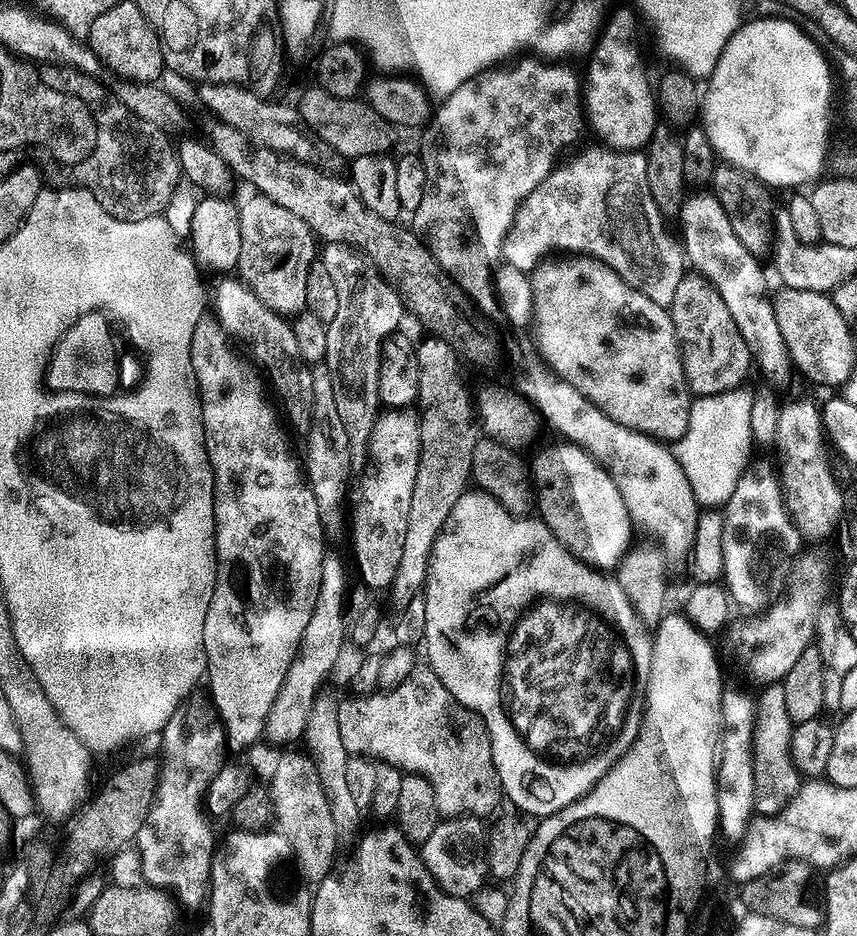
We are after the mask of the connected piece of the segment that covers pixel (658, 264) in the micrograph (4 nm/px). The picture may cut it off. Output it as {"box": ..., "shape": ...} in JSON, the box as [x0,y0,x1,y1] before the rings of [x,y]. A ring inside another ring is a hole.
{"box":[503,147,686,308],"shape":[[[612,147],[588,148],[568,166],[557,167],[551,176],[530,193],[516,212],[515,221],[504,243],[503,263],[529,274],[549,259],[551,252],[579,254],[600,260],[617,272],[634,290],[646,294],[650,302],[668,308],[674,302],[678,282],[686,275],[684,245],[677,233],[668,229],[664,209],[658,206],[646,178],[647,155],[643,151],[616,151]]]}

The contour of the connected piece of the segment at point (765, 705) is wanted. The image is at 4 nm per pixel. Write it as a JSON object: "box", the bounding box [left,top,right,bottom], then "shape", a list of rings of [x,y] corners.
{"box":[751,683,802,816],"shape":[[[783,683],[769,684],[755,701],[756,721],[753,724],[751,762],[754,766],[756,812],[762,816],[779,816],[796,797],[802,785],[800,772],[791,757],[791,736],[794,727],[786,710],[786,690]]]}

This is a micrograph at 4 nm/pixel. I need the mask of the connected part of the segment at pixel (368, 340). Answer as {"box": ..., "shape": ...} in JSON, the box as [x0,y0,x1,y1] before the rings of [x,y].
{"box":[318,244,406,466],"shape":[[[324,244],[318,263],[326,266],[338,293],[336,317],[334,322],[327,324],[324,363],[328,365],[334,382],[334,402],[350,442],[352,463],[360,466],[370,451],[376,419],[382,411],[378,394],[382,348],[390,336],[401,331],[400,323],[406,317],[404,299],[375,264],[356,248],[345,244]]]}

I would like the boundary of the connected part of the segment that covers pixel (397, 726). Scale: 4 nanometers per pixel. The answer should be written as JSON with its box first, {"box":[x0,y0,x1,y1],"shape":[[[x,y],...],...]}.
{"box":[337,666,502,817],"shape":[[[427,666],[417,667],[400,685],[367,694],[348,694],[337,706],[339,733],[346,750],[353,756],[367,756],[377,762],[394,764],[408,774],[424,776],[438,798],[441,817],[488,815],[502,804],[502,789],[492,761],[490,738],[486,726],[476,713],[462,706],[442,686],[442,678]]]}

